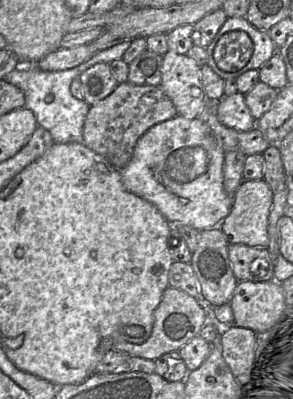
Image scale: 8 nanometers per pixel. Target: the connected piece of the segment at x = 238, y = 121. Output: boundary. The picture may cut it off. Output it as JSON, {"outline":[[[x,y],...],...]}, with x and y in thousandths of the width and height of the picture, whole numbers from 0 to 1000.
{"outline":[[[816,231],[761,241],[737,258],[737,288],[751,308],[809,328],[843,331],[874,318],[874,298],[860,291],[836,238]]]}

